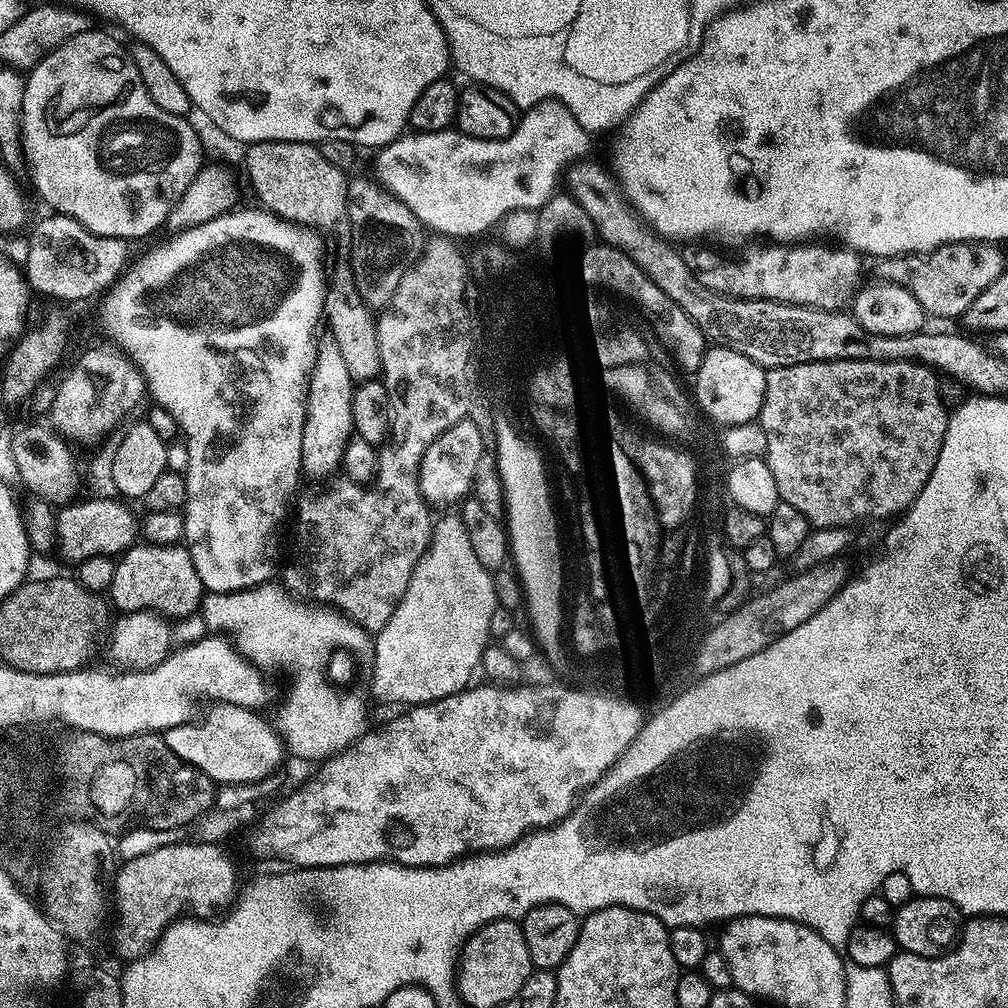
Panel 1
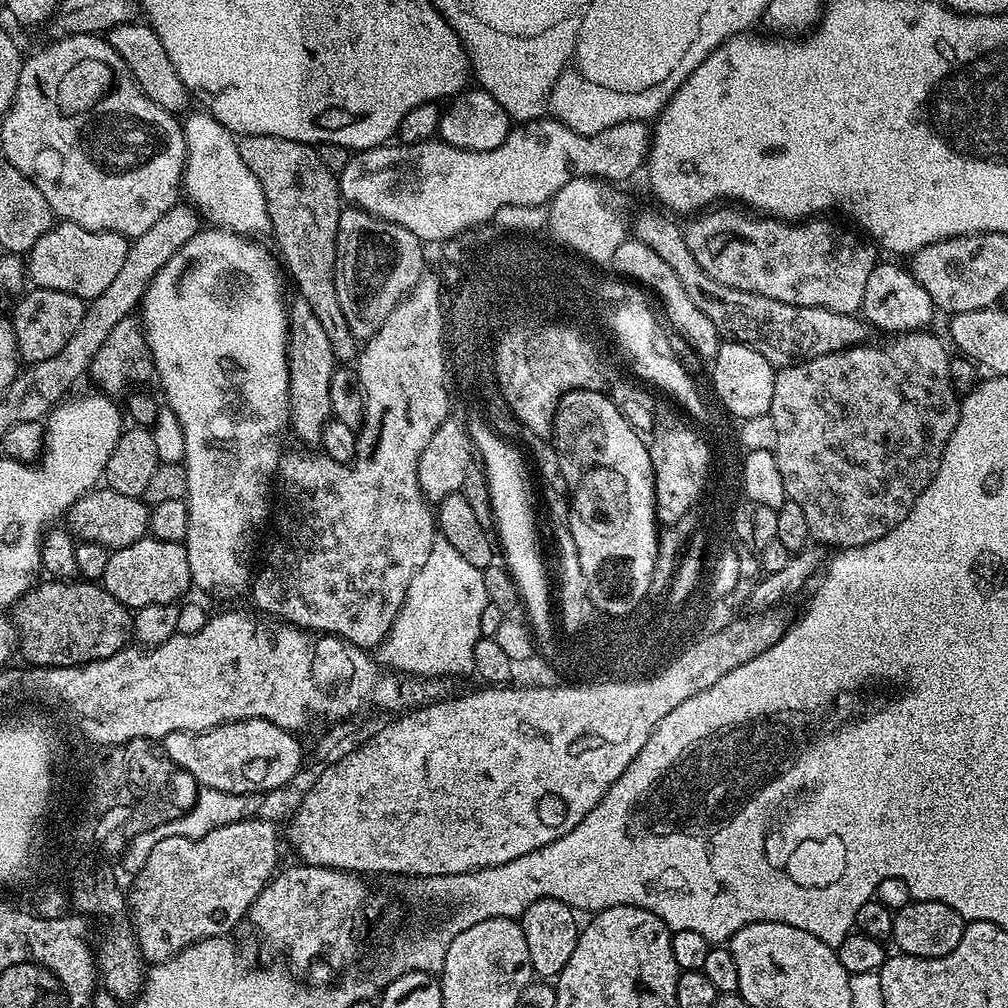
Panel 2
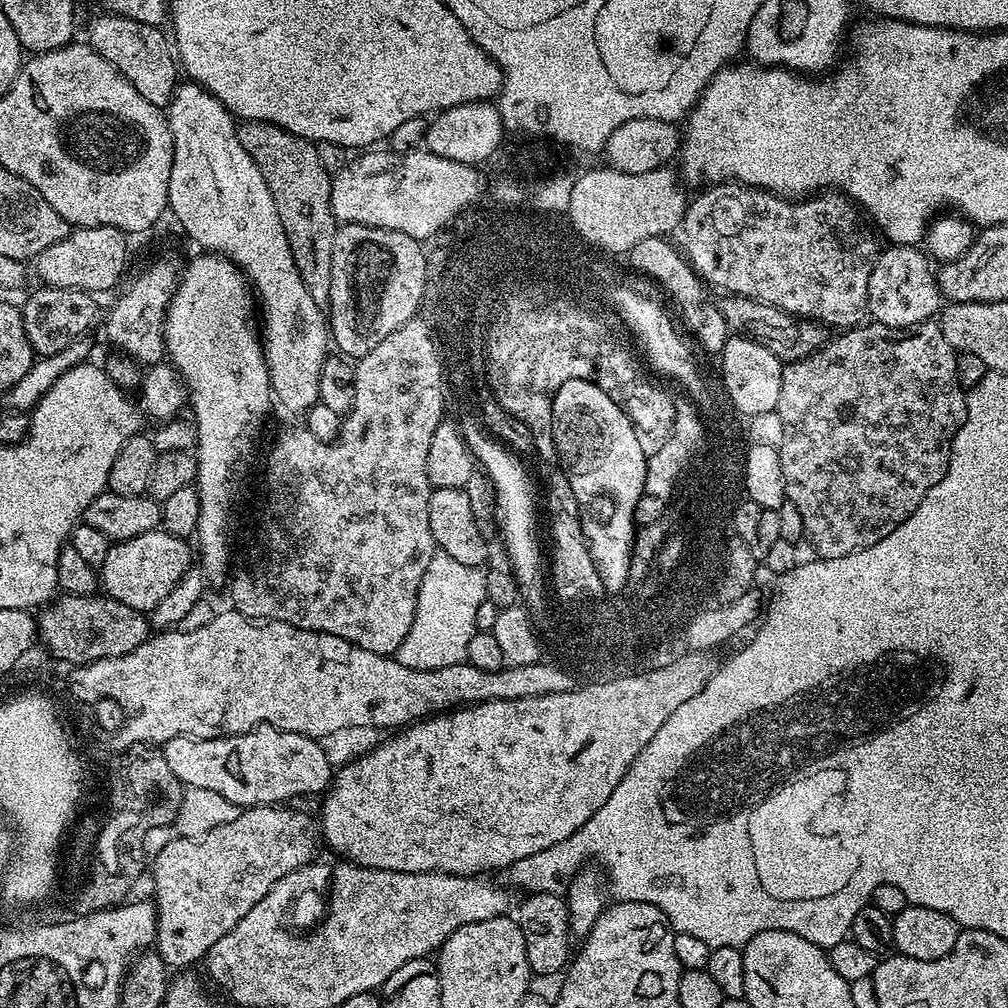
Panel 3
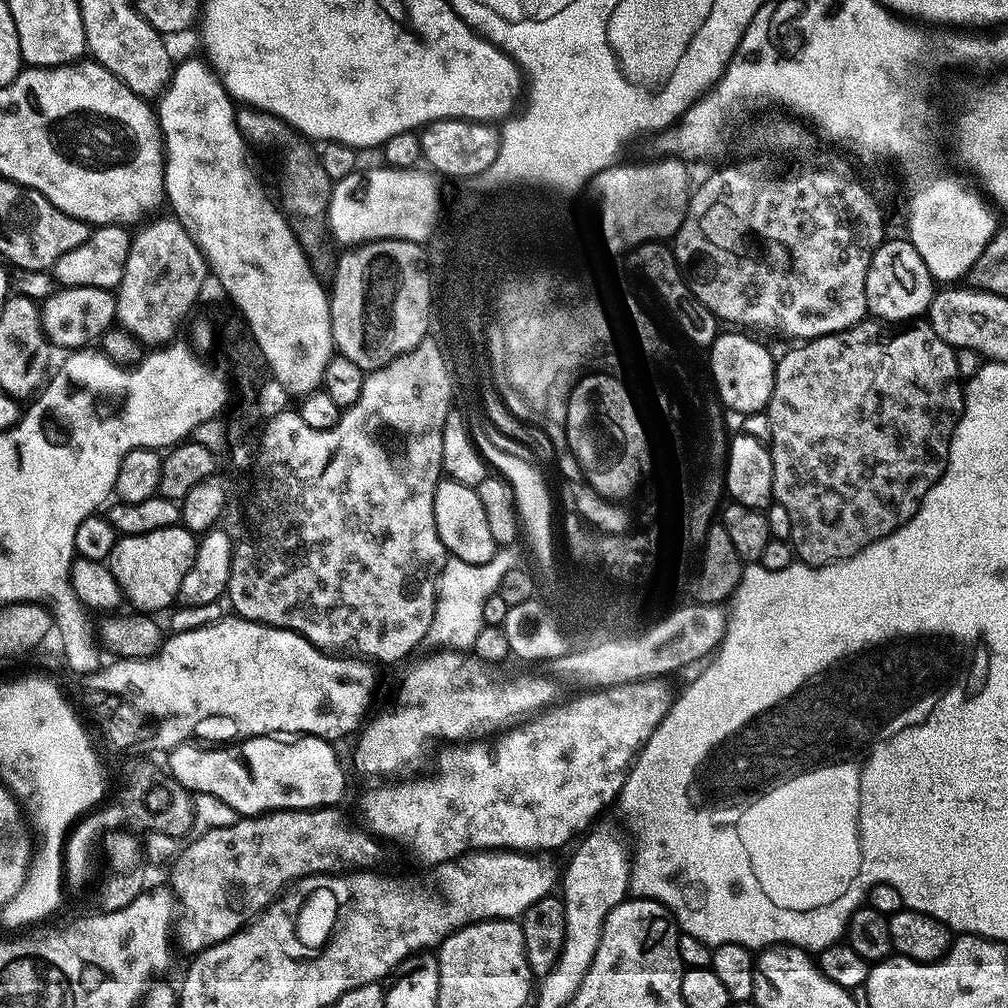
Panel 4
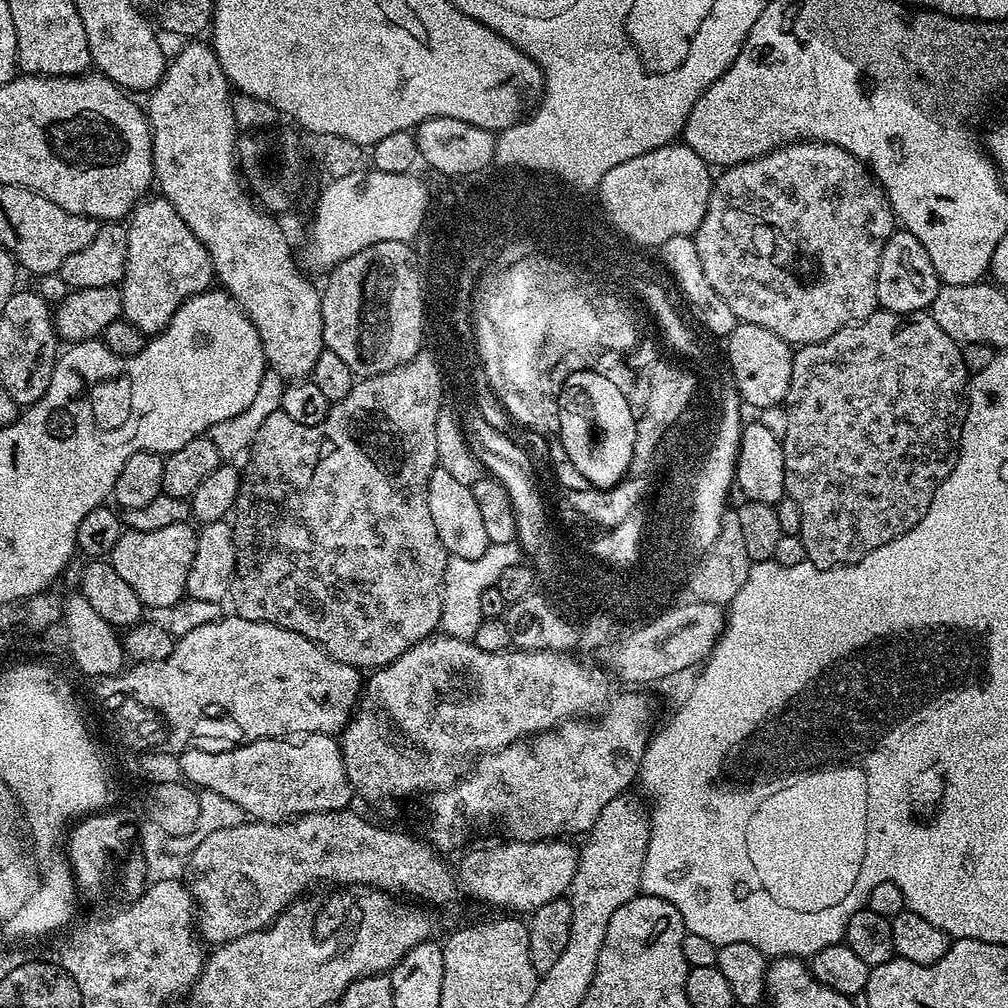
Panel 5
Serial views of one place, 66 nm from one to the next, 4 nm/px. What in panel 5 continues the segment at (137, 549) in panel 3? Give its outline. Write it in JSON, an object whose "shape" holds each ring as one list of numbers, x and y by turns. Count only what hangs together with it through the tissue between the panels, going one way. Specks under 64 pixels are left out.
{"shape":[[183,523,149,532,126,530,122,538,118,538,118,546,114,546,110,557,114,570,118,570,118,575,149,609,171,610,185,599,198,551,197,529,188,527,187,523]]}

